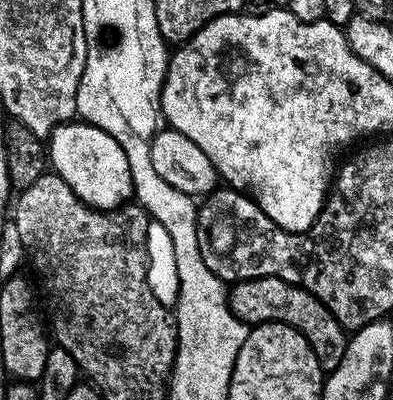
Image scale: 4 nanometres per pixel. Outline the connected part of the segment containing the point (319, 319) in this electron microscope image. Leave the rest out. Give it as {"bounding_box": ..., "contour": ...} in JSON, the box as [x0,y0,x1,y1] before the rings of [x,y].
{"bounding_box":[227,276,349,373],"contour":[[[273,276],[257,280],[241,280],[231,285],[227,293],[228,306],[233,315],[249,326],[257,324],[288,324],[310,342],[321,369],[331,373],[342,362],[349,342],[349,333],[336,321],[334,314],[322,301],[296,284],[288,284]]]}

